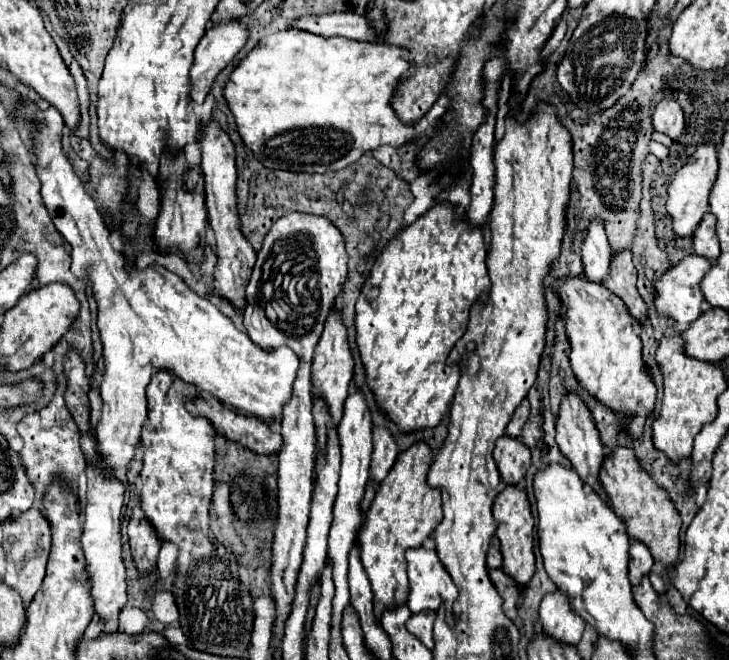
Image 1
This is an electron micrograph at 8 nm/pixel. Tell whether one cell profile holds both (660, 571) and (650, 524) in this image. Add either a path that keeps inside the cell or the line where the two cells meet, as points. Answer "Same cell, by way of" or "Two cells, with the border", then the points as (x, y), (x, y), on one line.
Same cell, by way of (658, 537)

